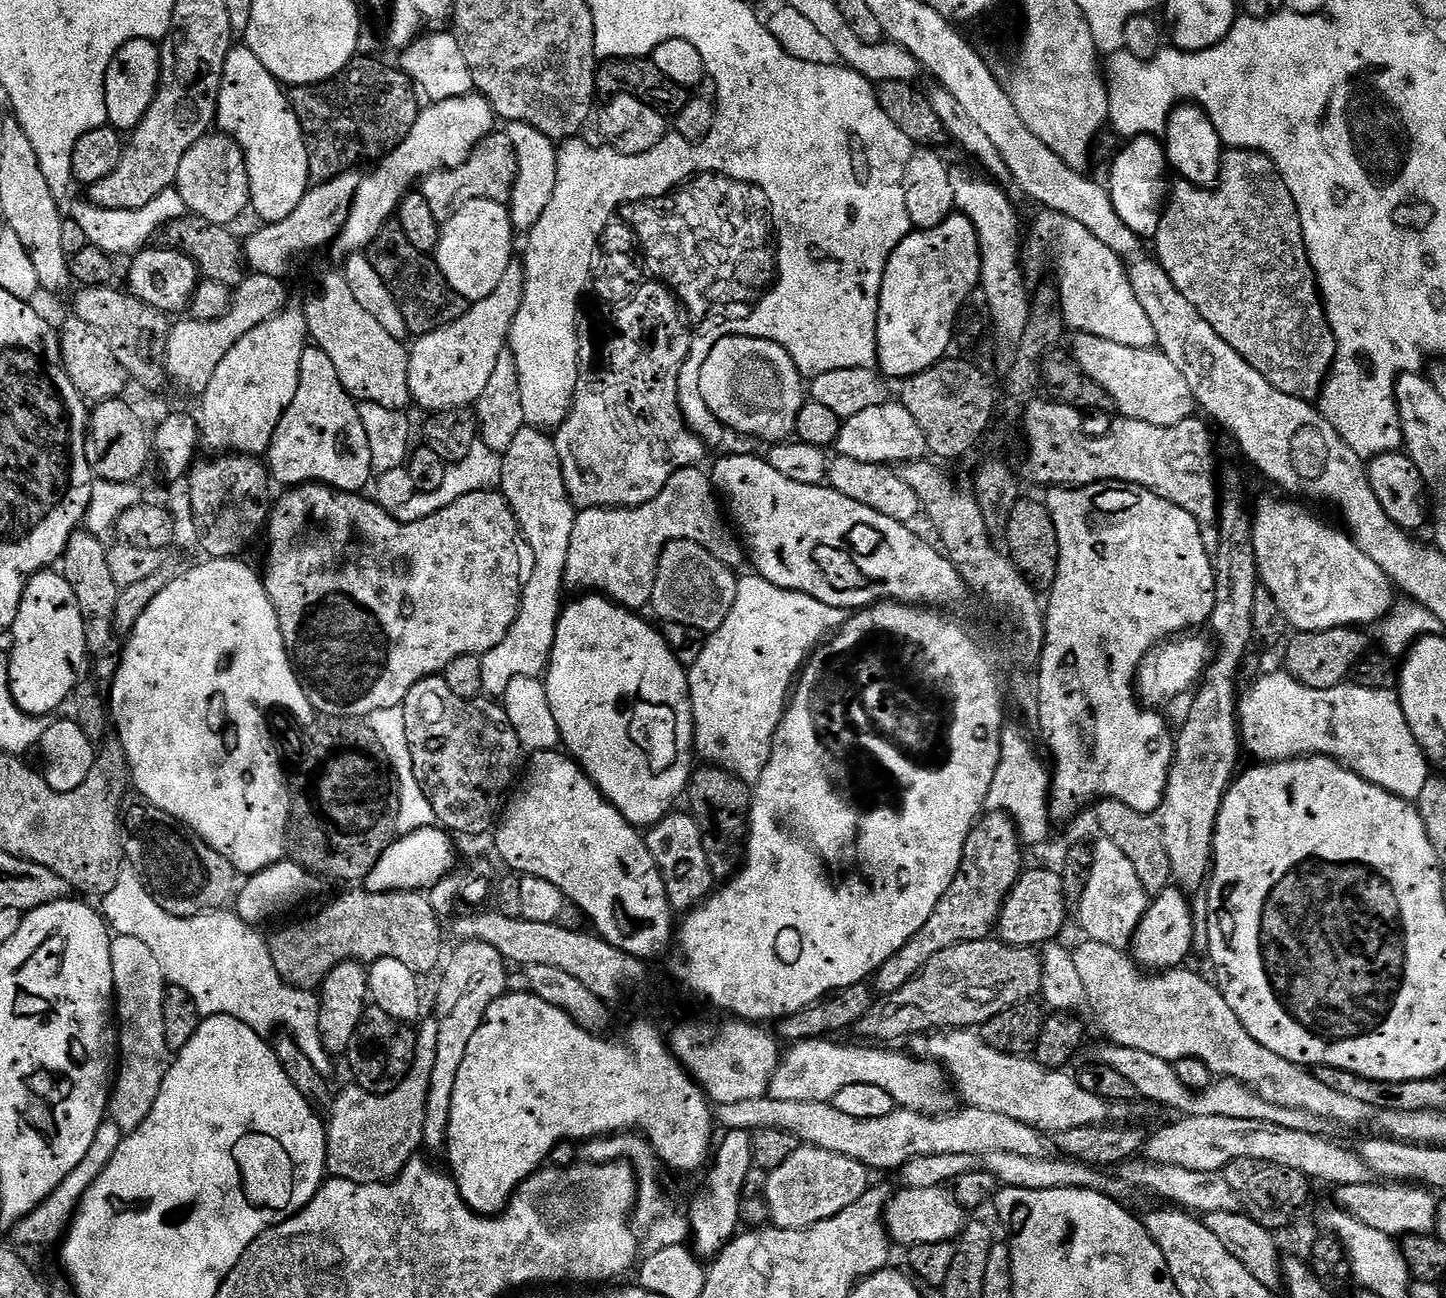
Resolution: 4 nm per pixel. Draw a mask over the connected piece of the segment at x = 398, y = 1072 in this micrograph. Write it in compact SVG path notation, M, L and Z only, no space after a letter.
M369 1006L364 1010L354 1038L346 1053L346 1061L352 1067L355 1087L367 1088L369 1092L381 1093L389 1091L394 1082L403 1080L404 1073L412 1065L416 1053L417 1029L411 1023L390 1018L386 1010Z

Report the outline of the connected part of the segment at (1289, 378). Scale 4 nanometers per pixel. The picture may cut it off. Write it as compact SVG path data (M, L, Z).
M1234 148L1221 155L1220 176L1211 190L1197 188L1188 180L1177 179L1175 183L1176 185L1173 188L1171 185L1167 193L1164 211L1160 213L1158 230L1154 237L1157 256L1155 259L1160 268L1168 275L1170 282L1174 282L1182 298L1186 298L1186 302L1190 302L1190 306L1198 310L1198 314L1214 330L1214 334L1218 334L1218 338L1222 338L1222 342L1226 342L1226 346L1234 349L1253 370L1262 374L1262 378L1266 378L1266 382L1270 382L1274 390L1282 390L1282 394L1290 394L1299 400L1315 401L1330 371L1332 358L1336 353L1336 344L1332 340L1332 331L1328 319L1324 317L1324 306L1318 295L1312 268L1308 264L1308 252L1304 249L1304 235L1298 206L1290 190L1286 190L1286 182L1282 182L1274 162L1270 162L1270 158L1266 158L1261 152L1247 152L1244 148Z

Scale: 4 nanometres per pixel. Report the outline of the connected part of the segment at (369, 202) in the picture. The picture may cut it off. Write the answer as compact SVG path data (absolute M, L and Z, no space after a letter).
M479 94L429 103L414 122L414 130L410 130L403 142L371 169L373 172L369 176L361 179L358 194L354 194L346 222L338 233L338 244L340 240L344 254L356 254L367 249L385 224L397 215L400 201L408 195L412 183L422 181L432 172L456 168L466 162L471 151L493 133L492 123L497 123L497 120L488 101Z

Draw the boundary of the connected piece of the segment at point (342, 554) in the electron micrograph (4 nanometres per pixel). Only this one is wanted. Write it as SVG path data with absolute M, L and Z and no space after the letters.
M302 484L289 487L285 492L288 493L273 503L268 514L268 565L264 572L262 568L262 579L268 600L278 614L284 649L288 651L298 682L310 704L315 708L322 708L325 715L366 718L374 714L374 710L399 708L408 691L427 676L441 675L450 662L463 655L480 656L489 652L491 648L498 646L498 642L502 642L502 638L506 638L510 626L520 612L522 537L516 515L499 491L466 494L466 498L450 502L450 506L438 510L438 514L430 514L430 518L405 524L364 494L338 492L326 484Z

